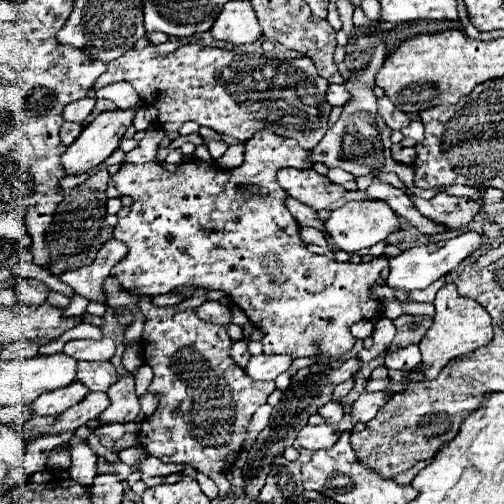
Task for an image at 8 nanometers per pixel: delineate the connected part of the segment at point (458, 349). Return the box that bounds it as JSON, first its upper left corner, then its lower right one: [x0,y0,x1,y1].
[418,282,492,380]

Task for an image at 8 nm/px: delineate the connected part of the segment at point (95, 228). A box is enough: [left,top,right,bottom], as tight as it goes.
[46,168,112,276]

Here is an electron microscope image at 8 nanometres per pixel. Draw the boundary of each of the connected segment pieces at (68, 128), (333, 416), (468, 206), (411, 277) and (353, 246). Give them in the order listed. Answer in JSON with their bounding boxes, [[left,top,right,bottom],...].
[[60,122,82,146],[320,402,344,426],[408,194,480,228],[386,230,482,290],[324,200,400,254]]

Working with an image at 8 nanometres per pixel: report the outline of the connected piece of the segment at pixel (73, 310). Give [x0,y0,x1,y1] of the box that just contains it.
[64,294,88,318]

